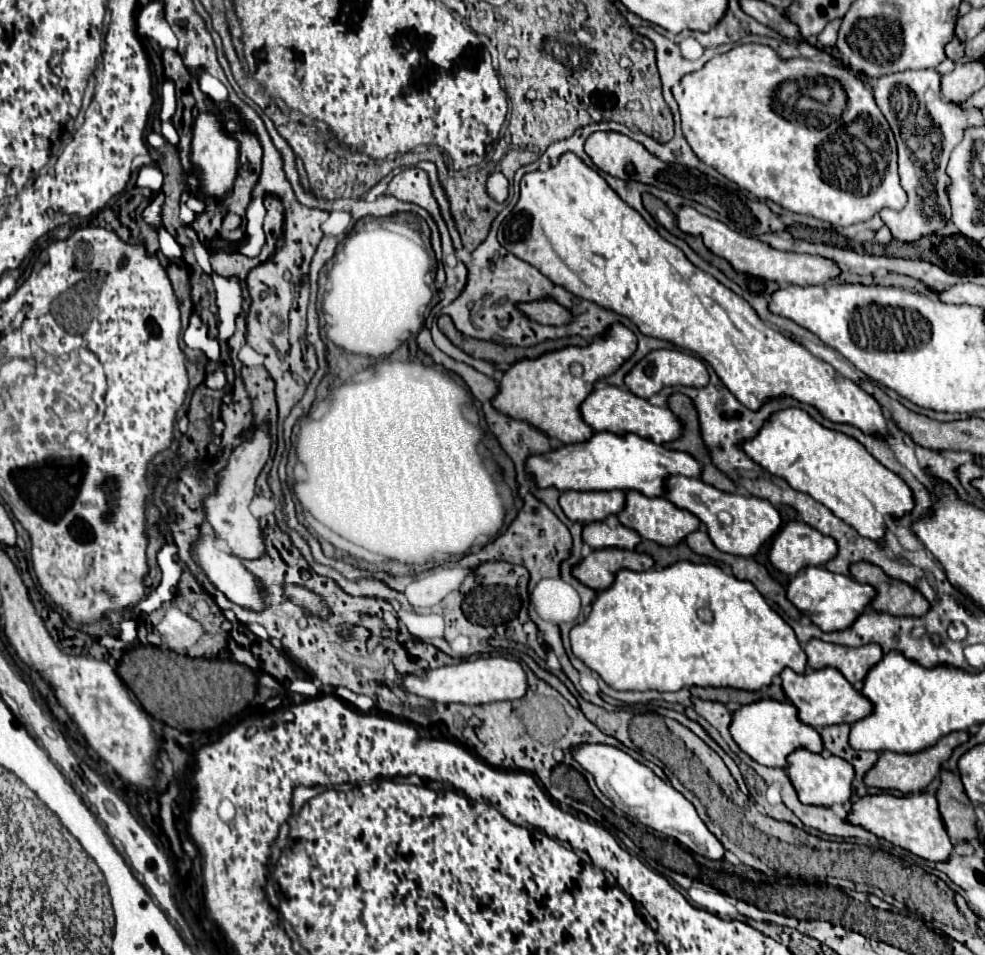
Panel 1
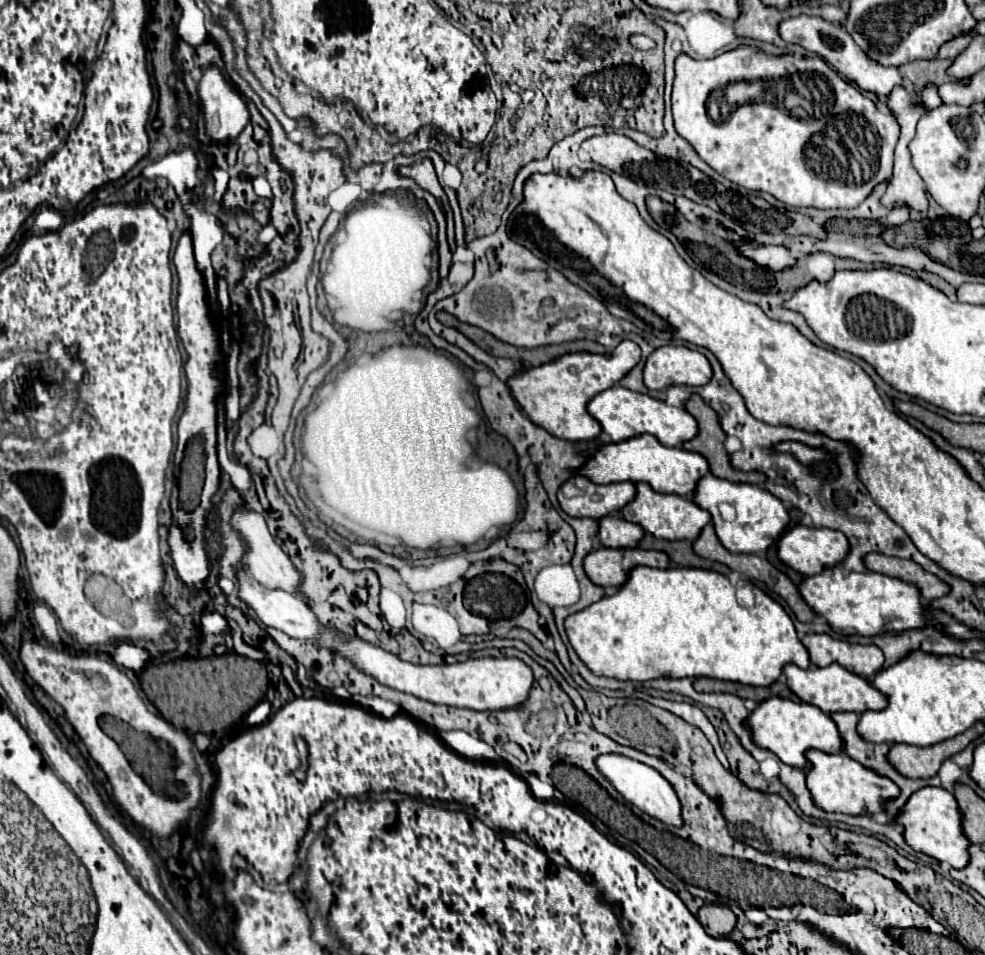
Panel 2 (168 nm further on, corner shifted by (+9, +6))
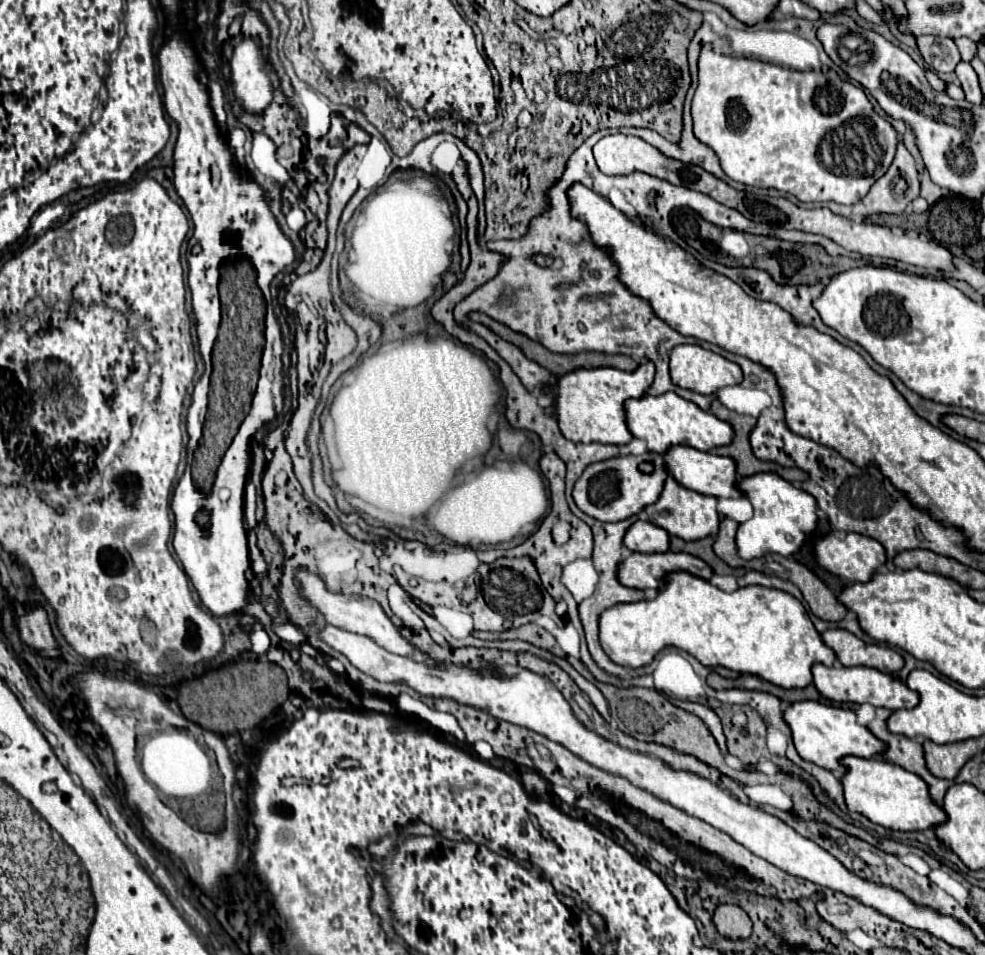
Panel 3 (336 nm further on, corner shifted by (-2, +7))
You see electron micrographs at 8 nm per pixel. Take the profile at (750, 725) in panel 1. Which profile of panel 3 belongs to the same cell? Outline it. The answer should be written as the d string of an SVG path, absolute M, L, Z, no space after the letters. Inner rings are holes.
M799 701L791 703L783 711L783 721L791 727L793 745L801 759L811 761L827 771L833 771L835 777L843 775L843 765L839 765L839 759L845 755L857 755L857 757L875 757L879 751L885 749L885 745L863 725L857 723L855 713L841 707L823 705L819 701Z

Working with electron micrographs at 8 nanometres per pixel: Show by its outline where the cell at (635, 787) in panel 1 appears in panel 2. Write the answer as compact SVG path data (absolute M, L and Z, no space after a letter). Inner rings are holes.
M602 754L596 758L596 766L598 770L612 782L612 786L636 808L640 808L642 812L662 820L664 824L670 826L680 826L682 824L682 816L680 816L680 802L678 796L674 792L674 788L650 766L640 764L636 760L624 758L620 754Z

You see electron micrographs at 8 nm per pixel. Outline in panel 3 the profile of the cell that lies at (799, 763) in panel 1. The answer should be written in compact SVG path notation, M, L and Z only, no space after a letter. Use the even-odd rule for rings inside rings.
M847 755L839 763L845 767L841 785L843 785L845 805L849 811L857 811L873 823L893 827L899 831L923 831L947 819L943 809L931 803L927 793L927 783L915 773L909 773L903 767L887 763L879 757L865 759Z

